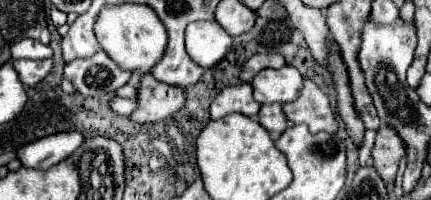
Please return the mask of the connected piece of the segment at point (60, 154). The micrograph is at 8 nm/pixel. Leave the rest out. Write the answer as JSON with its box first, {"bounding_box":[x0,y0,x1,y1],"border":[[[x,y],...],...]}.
{"bounding_box":[16,131,84,169],"border":[[[78,131],[54,133],[22,145],[16,151],[16,155],[24,167],[50,169],[52,165],[68,159],[82,143],[84,143],[84,135]]]}

